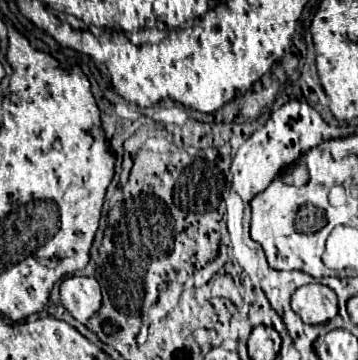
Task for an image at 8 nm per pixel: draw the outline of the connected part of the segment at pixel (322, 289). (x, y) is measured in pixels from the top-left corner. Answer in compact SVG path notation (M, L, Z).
M304 285L292 295L292 309L304 323L326 323L338 315L338 297L326 285Z

